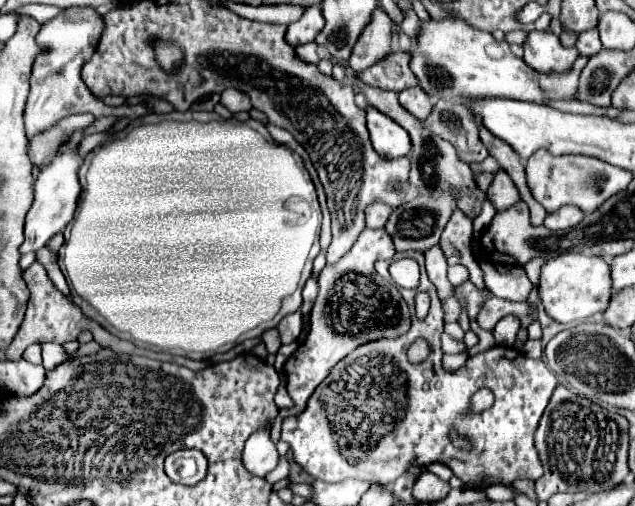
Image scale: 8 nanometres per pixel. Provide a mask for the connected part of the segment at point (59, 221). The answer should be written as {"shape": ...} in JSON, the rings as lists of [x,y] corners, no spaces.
{"shape":[[[72,149],[70,153],[56,155],[38,175],[34,183],[34,201],[26,215],[26,227],[24,227],[24,243],[20,247],[20,253],[38,251],[42,245],[48,243],[52,235],[58,231],[64,231],[64,227],[72,221],[74,209],[78,203],[78,197],[82,193],[82,185],[78,181],[78,169],[80,169],[80,155],[78,149]]]}

